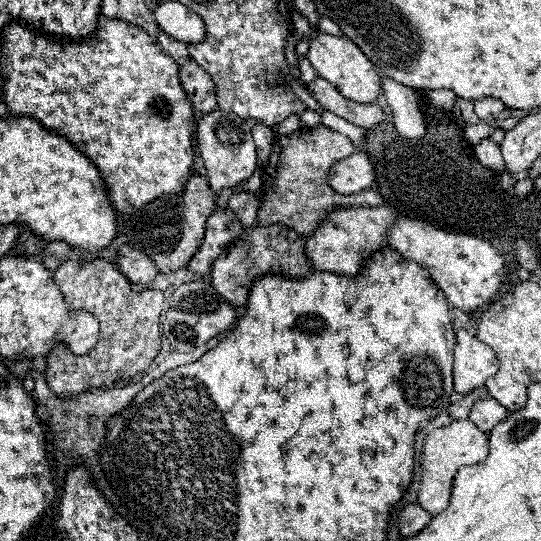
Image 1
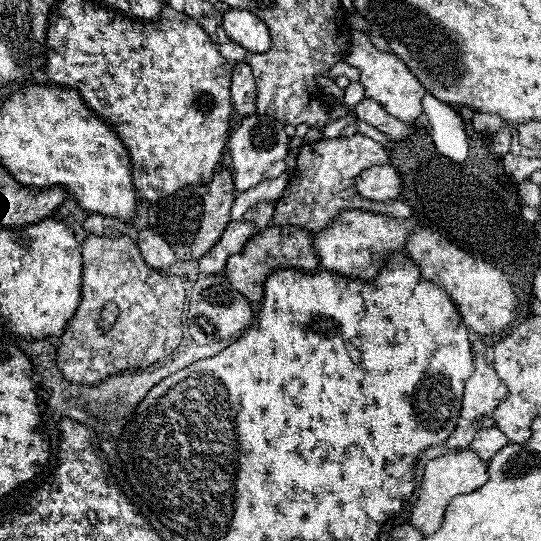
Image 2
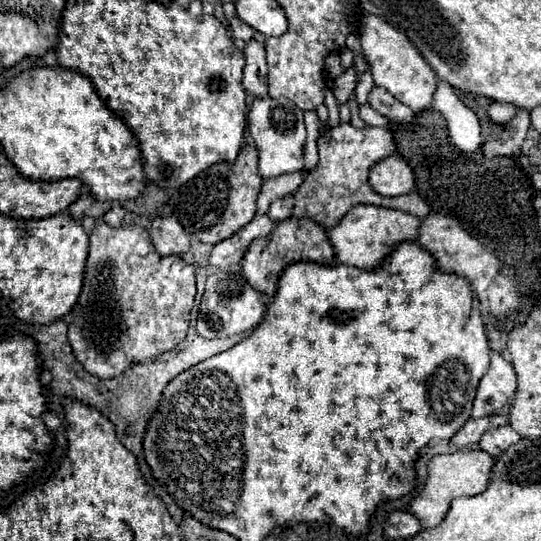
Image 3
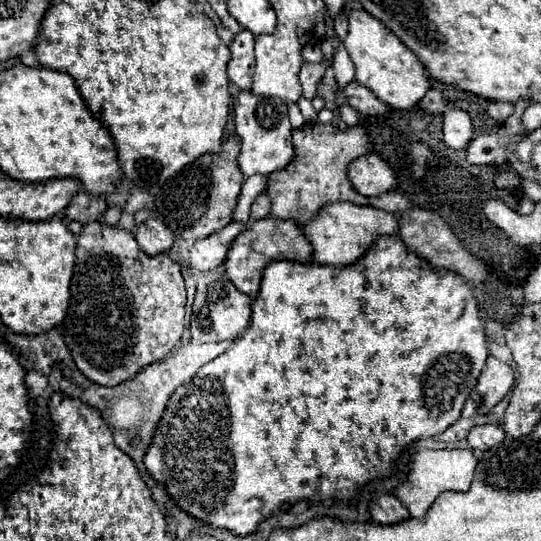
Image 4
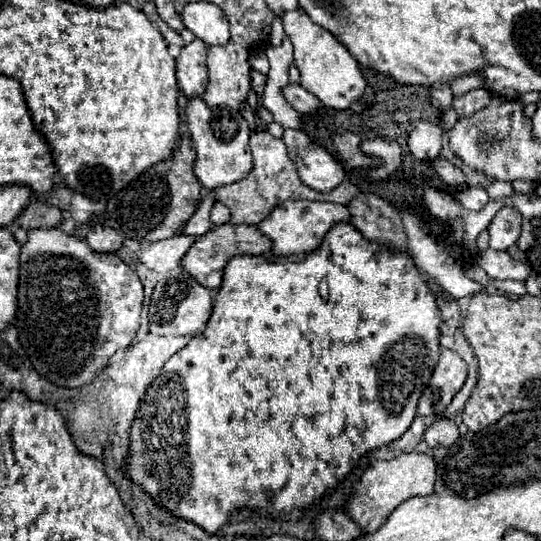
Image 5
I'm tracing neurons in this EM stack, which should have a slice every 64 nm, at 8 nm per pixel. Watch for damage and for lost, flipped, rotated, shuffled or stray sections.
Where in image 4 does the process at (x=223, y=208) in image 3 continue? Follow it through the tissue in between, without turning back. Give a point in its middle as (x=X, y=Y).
(x=200, y=201)

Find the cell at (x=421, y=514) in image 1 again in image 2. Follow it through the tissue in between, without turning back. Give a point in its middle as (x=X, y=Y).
(x=405, y=538)

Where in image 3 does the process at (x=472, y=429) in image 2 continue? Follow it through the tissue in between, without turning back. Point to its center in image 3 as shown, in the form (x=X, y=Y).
(x=473, y=430)

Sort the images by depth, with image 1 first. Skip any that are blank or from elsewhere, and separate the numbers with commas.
1, 2, 3, 4, 5

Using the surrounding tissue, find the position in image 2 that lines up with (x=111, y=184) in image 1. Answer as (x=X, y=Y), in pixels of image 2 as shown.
(x=144, y=170)

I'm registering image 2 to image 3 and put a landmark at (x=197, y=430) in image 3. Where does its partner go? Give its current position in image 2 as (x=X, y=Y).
(x=185, y=441)

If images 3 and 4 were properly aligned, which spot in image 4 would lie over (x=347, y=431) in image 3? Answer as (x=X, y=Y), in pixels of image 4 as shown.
(x=341, y=422)

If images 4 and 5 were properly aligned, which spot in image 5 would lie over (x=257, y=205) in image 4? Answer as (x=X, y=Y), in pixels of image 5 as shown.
(x=221, y=214)

